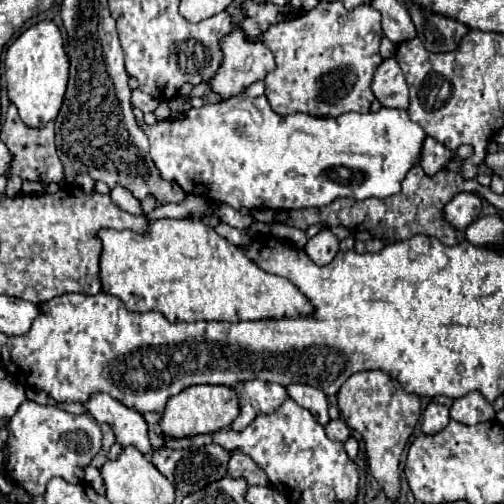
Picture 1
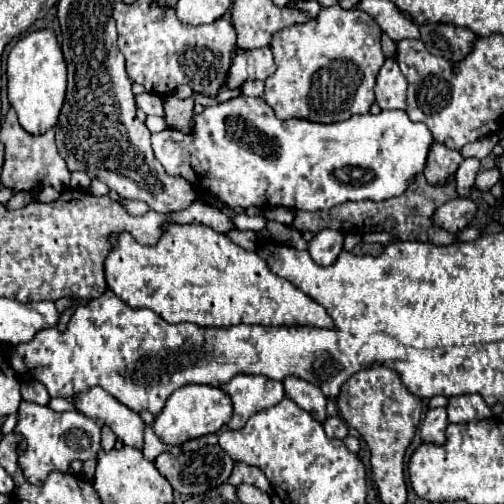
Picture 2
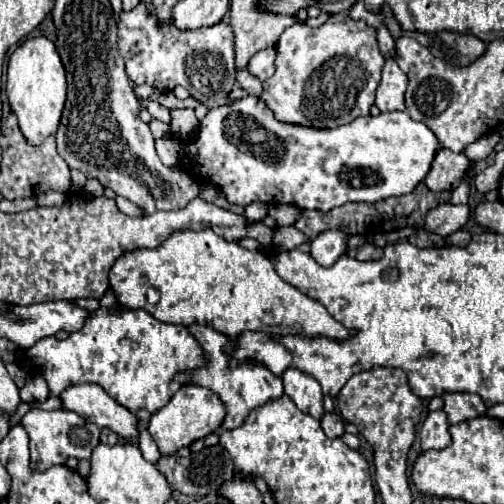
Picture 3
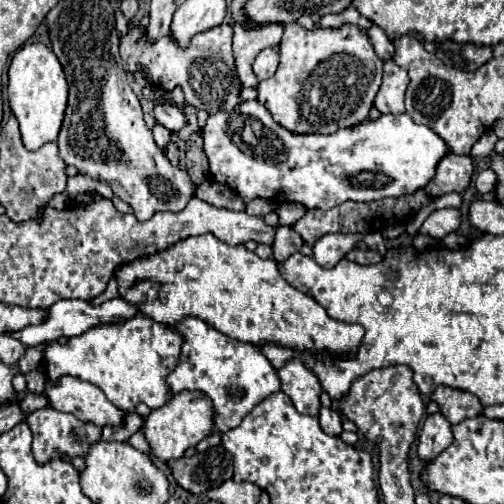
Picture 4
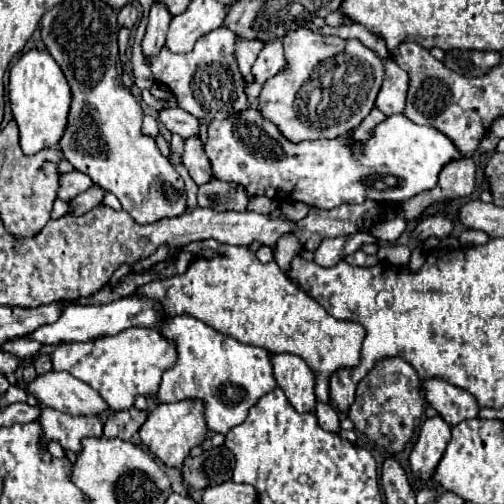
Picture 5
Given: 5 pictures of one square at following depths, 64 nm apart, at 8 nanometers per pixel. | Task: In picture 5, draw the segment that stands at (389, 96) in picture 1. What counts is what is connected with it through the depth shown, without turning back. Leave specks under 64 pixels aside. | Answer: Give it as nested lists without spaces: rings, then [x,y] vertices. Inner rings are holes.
[[[386,58],[384,68],[386,68],[386,76],[384,76],[384,84],[376,98],[376,108],[388,116],[402,114],[404,104],[406,104],[408,74],[392,58]]]

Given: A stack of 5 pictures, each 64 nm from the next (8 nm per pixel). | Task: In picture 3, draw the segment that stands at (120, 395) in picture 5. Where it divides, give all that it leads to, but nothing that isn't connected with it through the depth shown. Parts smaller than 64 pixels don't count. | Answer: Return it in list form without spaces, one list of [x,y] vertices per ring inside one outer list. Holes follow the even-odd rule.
[[[112,290],[102,296],[100,308],[92,312],[92,320],[80,332],[70,334],[66,340],[44,338],[26,350],[26,354],[46,378],[52,396],[58,396],[68,384],[92,382],[102,386],[112,400],[126,406],[132,414],[140,408],[156,412],[166,406],[180,388],[174,382],[174,374],[200,364],[200,348],[188,336],[186,326],[160,322],[144,310],[124,312]]]

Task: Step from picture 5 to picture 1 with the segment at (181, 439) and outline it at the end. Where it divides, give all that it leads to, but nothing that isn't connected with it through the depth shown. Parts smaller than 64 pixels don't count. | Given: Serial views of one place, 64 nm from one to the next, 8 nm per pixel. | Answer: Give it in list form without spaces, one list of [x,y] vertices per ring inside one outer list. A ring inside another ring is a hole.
[[[188,386],[180,394],[172,396],[166,404],[166,410],[160,418],[160,432],[166,438],[190,438],[196,434],[214,434],[220,428],[228,428],[238,416],[238,400],[232,388],[228,386]]]

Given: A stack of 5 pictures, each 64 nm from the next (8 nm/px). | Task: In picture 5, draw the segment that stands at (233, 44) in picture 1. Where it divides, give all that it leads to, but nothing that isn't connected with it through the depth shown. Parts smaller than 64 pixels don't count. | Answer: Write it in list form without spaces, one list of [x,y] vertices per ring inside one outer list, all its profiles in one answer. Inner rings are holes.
[[[274,40],[272,44],[266,44],[262,52],[258,54],[254,66],[252,66],[252,76],[256,82],[264,84],[268,78],[276,76],[278,72],[284,72],[288,66],[286,56],[284,56],[284,46],[282,40]]]

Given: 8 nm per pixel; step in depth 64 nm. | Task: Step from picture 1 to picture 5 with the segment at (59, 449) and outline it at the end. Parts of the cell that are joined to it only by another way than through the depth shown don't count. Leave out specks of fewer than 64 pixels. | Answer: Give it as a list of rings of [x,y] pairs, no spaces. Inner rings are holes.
[[[44,408],[40,424],[44,424],[44,446],[50,440],[58,440],[62,448],[78,452],[84,436],[102,436],[104,420],[102,416],[72,416],[54,408]]]

